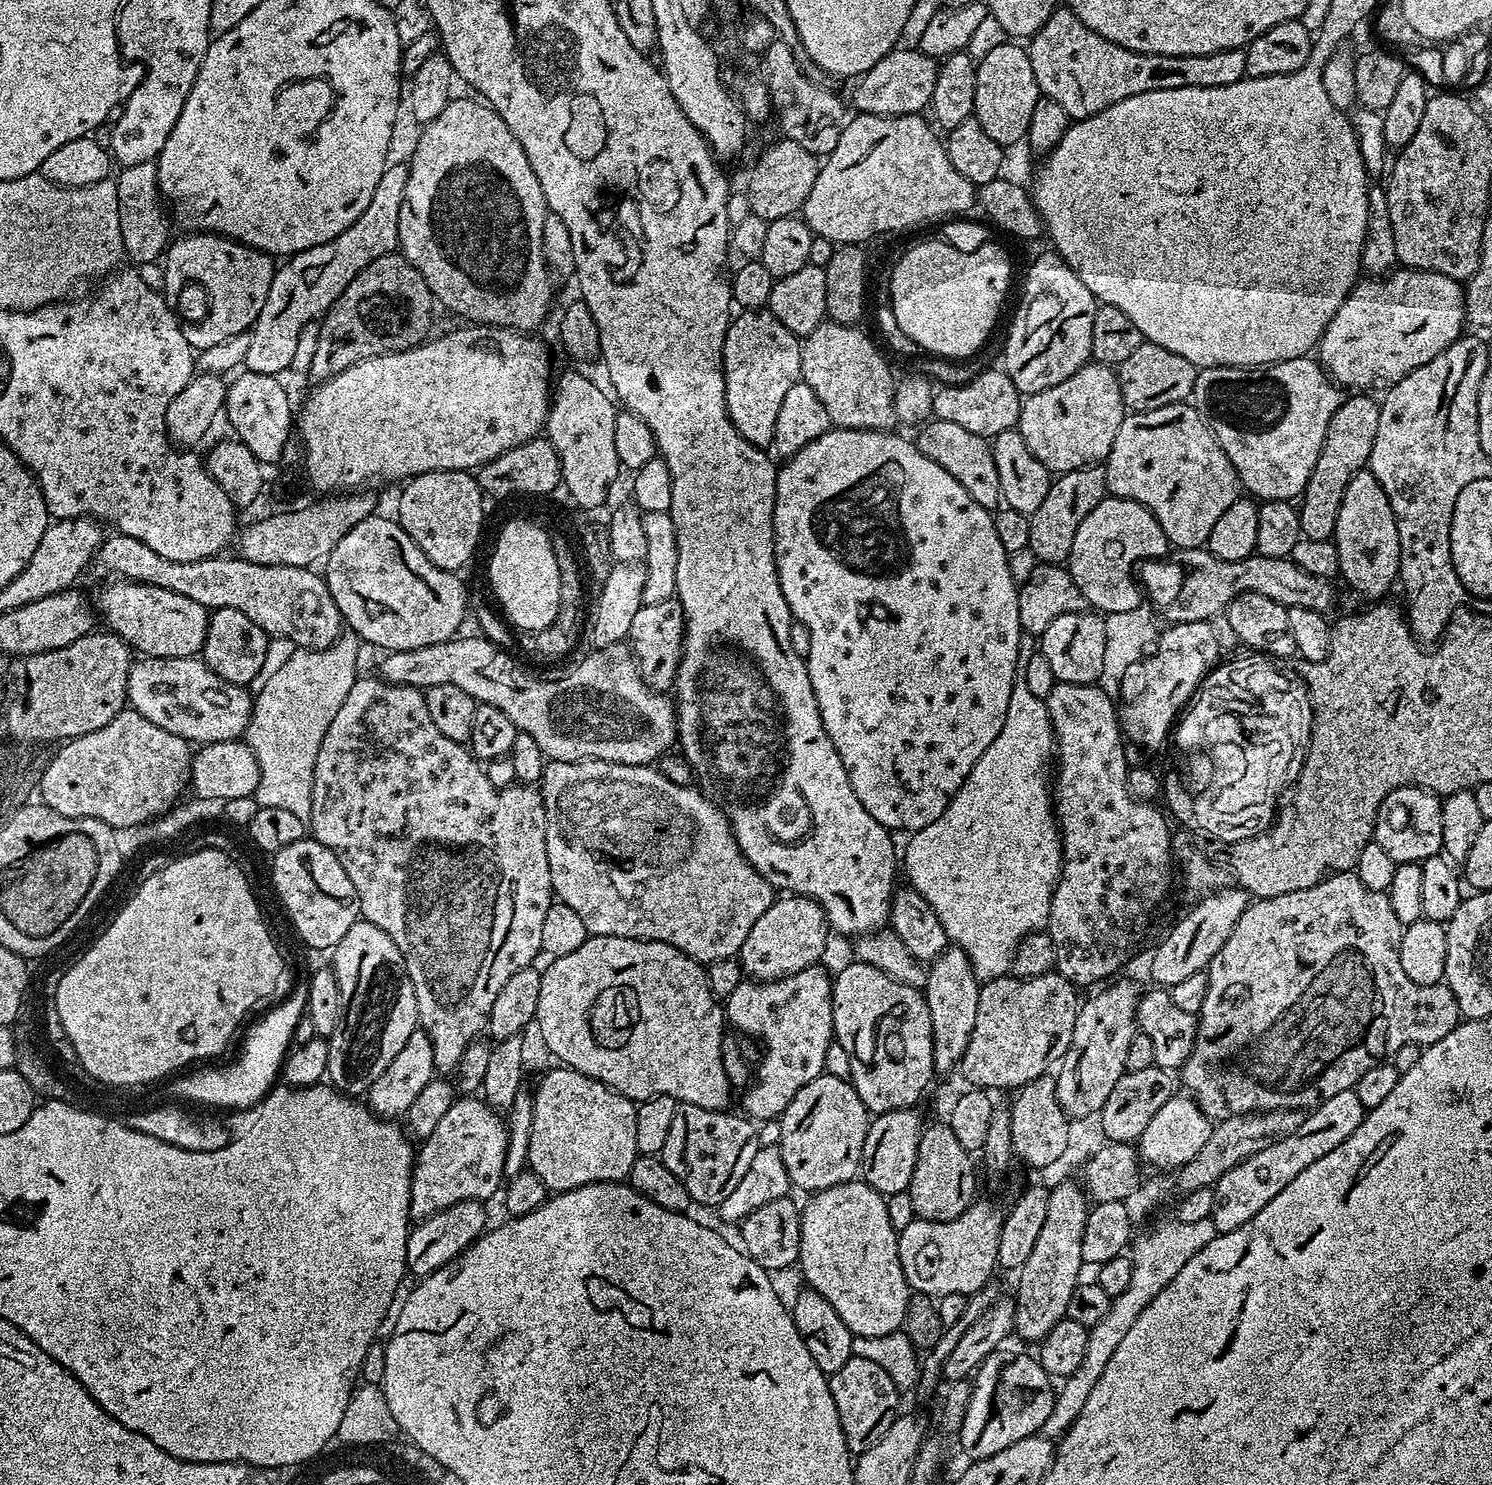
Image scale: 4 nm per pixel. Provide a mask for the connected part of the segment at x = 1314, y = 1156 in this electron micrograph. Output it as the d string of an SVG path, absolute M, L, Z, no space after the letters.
M1342 1090L1342 1094L1334 1094L1334 1098L1311 1109L1305 1115L1300 1131L1258 1150L1258 1154L1246 1158L1246 1162L1238 1162L1234 1170L1226 1170L1226 1174L1222 1174L1212 1188L1214 1206L1210 1218L1217 1233L1238 1230L1238 1226L1250 1222L1250 1218L1254 1218L1254 1214L1258 1214L1258 1210L1262 1210L1262 1206L1274 1198L1274 1194L1282 1194L1282 1190L1286 1190L1286 1186L1290 1186L1290 1182L1294 1182L1294 1178L1298 1178L1306 1166L1318 1162L1322 1154L1330 1154L1334 1146L1342 1146L1342 1142L1346 1142L1346 1138L1358 1130L1365 1115L1366 1109L1358 1100L1356 1091Z

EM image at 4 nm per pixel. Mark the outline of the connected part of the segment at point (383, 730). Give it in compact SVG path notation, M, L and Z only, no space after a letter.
M361 675L350 686L346 702L342 702L322 746L318 746L318 762L314 762L314 790L310 802L310 836L326 850L330 850L342 862L354 890L358 890L360 914L378 930L382 930L398 946L408 971L410 982L414 986L416 1015L419 1027L430 1038L434 1046L434 1066L437 1073L452 1074L460 1065L462 1054L466 1054L468 1045L477 1039L488 1027L488 1015L494 1006L494 998L506 981L518 974L518 970L531 968L537 963L536 955L542 952L542 921L546 919L546 910L554 901L550 882L550 861L546 858L546 810L544 794L536 786L511 786L496 788L491 784L481 761L472 755L465 745L446 738L434 726L430 710L426 710L426 698L419 688L387 684L375 675Z

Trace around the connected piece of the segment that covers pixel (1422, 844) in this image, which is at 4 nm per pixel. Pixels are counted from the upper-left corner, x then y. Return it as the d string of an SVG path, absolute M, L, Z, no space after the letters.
M1415 786L1394 790L1384 799L1376 815L1375 843L1380 844L1397 864L1415 864L1441 855L1444 846L1441 803L1436 793Z

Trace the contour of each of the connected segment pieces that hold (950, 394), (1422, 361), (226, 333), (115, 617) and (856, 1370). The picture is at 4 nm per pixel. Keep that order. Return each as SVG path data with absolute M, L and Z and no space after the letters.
M981 370L970 382L949 384L935 389L933 394L932 416L938 420L954 422L970 434L994 438L1006 430L1016 428L1020 422L1022 393L1010 382L1007 372Z
M1401 267L1383 278L1364 278L1352 287L1352 292L1338 306L1318 345L1318 359L1324 371L1337 384L1348 390L1387 390L1418 366L1426 366L1430 358L1442 354L1466 328L1464 293L1461 281L1446 278L1437 272L1417 272Z
M194 232L181 237L181 240L173 239L168 244L162 260L162 295L176 313L186 342L190 342L193 350L199 350L216 346L218 342L226 342L238 334L248 332L265 305L271 280L278 269L273 257L267 252L259 252L257 248L239 244L237 240L229 240L227 236L217 236L214 232Z
M116 578L101 590L98 612L103 623L104 620L108 623L105 624L107 631L121 636L129 648L144 656L186 658L203 653L209 609L183 594L174 594L174 590L162 590L158 586L134 584Z
M852 1356L838 1370L828 1376L830 1394L834 1394L834 1406L838 1406L838 1420L842 1422L842 1432L846 1434L848 1450L853 1454L859 1454L870 1450L886 1430L901 1415L900 1396L902 1390L878 1366L878 1362L870 1362L870 1358Z

